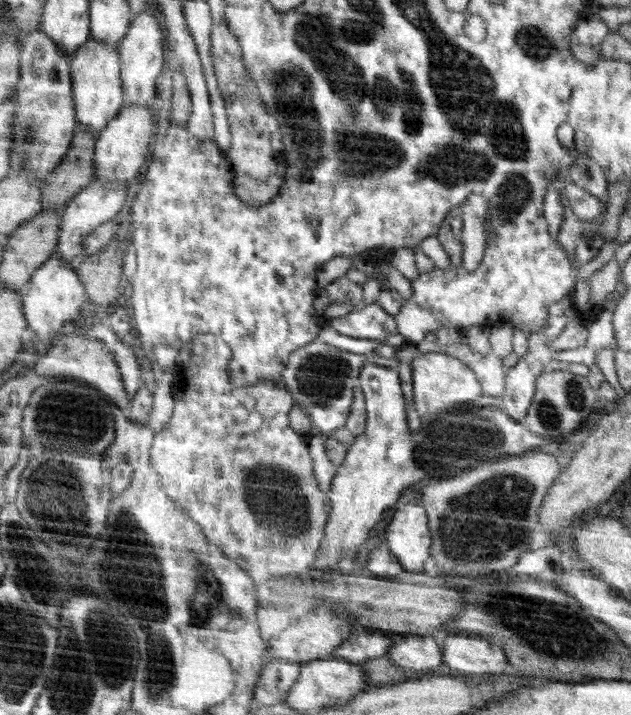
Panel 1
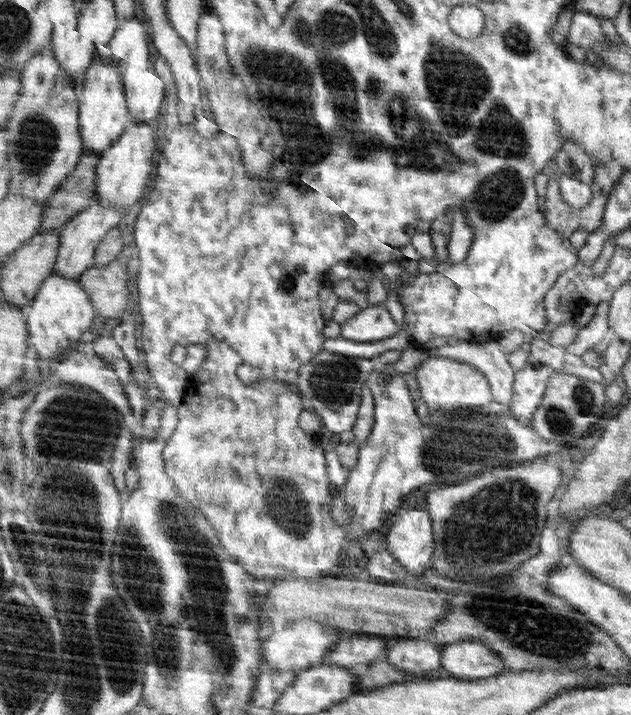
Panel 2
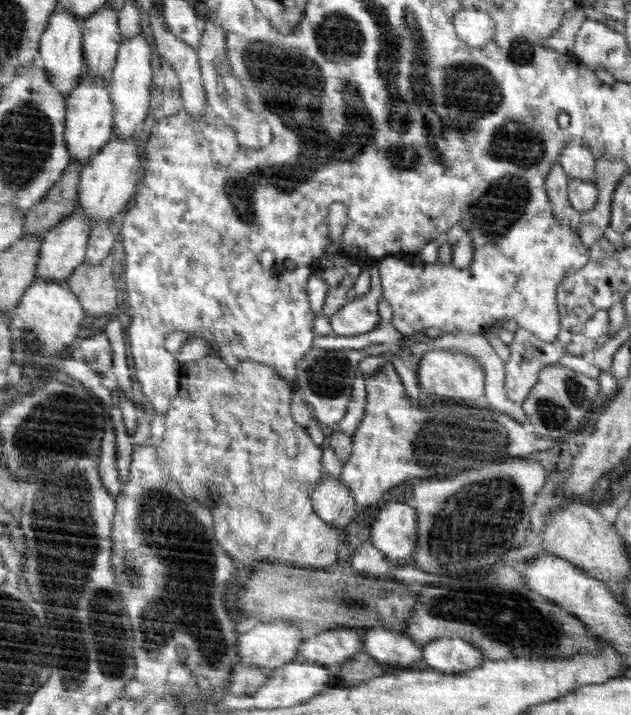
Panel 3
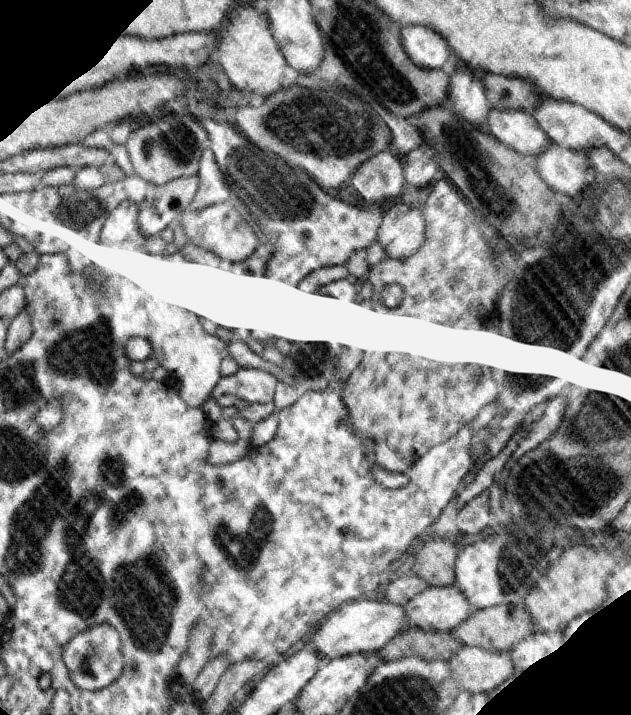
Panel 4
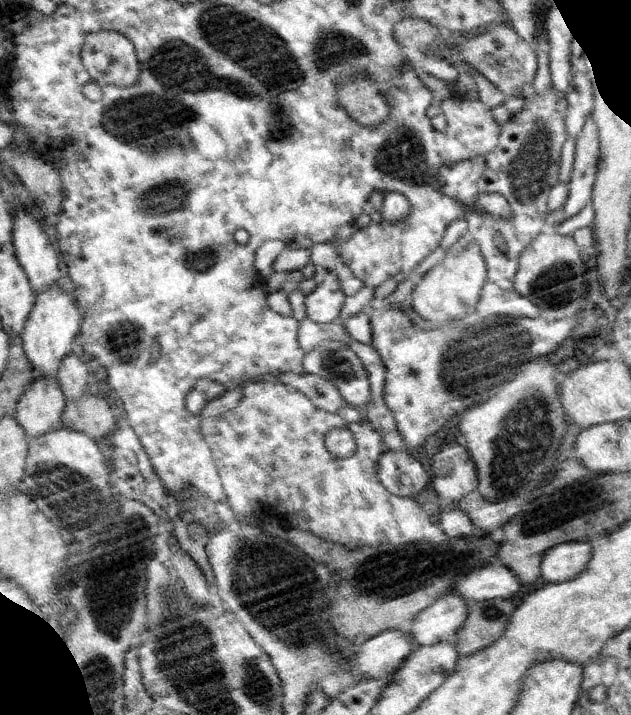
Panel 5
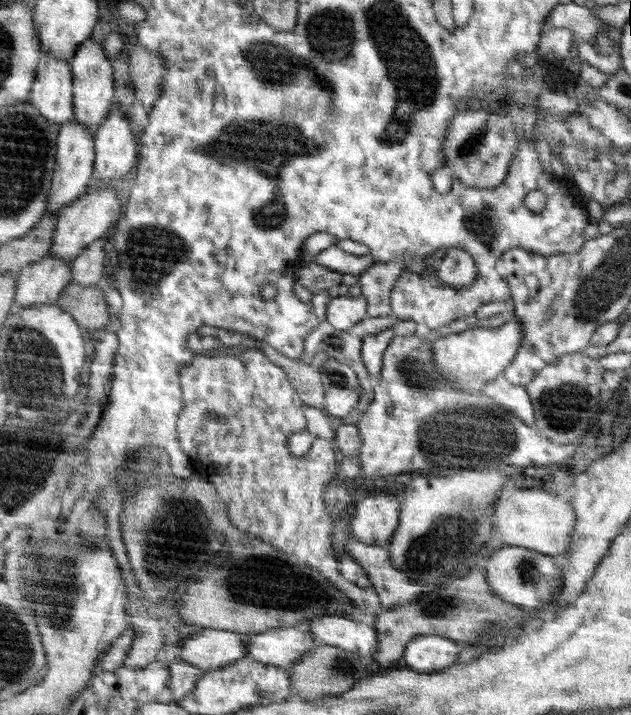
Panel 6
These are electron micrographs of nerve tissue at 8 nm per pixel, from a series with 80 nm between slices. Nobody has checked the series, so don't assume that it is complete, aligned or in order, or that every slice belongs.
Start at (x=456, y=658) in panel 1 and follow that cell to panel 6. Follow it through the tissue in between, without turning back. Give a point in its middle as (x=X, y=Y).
(x=428, y=654)

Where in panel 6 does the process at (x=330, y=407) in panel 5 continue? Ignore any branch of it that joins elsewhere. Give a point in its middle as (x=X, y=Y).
(x=305, y=378)

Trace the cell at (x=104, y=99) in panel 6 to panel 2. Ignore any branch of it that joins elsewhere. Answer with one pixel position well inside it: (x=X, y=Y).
(x=98, y=23)

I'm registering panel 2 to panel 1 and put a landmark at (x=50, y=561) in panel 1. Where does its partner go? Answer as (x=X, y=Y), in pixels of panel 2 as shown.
(x=59, y=567)

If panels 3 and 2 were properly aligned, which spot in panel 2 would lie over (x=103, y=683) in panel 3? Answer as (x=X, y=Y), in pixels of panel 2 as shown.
(x=112, y=689)

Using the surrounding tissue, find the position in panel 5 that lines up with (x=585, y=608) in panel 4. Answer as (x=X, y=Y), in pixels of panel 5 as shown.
(x=0, y=538)

